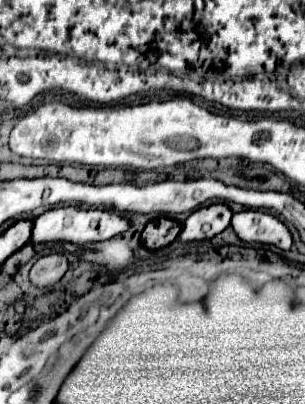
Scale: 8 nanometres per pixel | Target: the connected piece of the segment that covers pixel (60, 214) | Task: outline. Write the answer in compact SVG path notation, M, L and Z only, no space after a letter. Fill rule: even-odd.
M58 206L52 210L46 210L42 216L34 220L32 230L32 242L74 242L74 244L88 244L88 242L102 242L108 238L114 238L130 228L130 220L126 216L120 216L110 210L82 210L76 206Z

